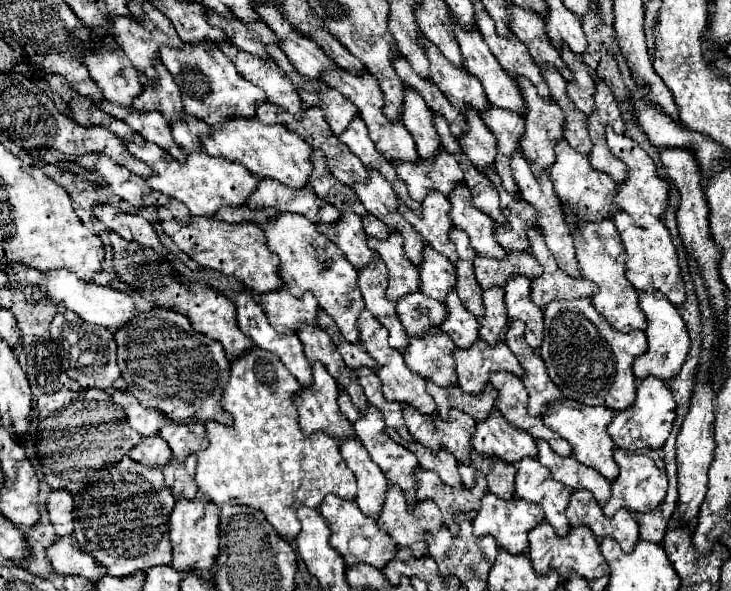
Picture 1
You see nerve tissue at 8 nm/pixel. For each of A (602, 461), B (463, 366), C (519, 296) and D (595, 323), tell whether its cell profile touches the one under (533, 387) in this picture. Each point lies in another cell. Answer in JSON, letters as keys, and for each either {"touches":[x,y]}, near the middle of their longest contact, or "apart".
{"A":{"touches":[549,405]},"B":{"touches":[516,358]},"C":{"touches":[524,333]},"D":{"touches":[549,375]}}

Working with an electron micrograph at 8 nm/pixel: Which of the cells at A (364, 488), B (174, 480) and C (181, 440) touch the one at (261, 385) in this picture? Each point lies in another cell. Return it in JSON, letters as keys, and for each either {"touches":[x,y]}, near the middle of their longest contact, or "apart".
{"A":{"touches":[349,469]},"B":{"touches":[194,475]},"C":{"touches":[206,438]}}

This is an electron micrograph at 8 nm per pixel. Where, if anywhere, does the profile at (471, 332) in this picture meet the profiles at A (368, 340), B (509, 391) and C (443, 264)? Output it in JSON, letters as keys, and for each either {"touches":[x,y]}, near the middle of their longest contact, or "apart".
{"A":"apart","B":"apart","C":{"touches":[447,295]}}

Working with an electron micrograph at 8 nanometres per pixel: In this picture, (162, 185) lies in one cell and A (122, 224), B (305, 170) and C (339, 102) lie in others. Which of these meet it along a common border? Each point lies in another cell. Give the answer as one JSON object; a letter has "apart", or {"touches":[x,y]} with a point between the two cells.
{"A":"apart","B":{"touches":[233,161]},"C":"apart"}

